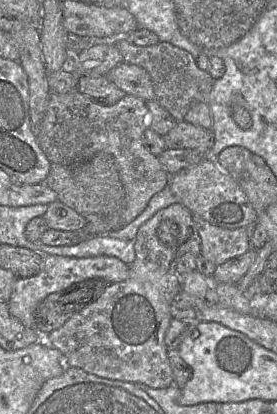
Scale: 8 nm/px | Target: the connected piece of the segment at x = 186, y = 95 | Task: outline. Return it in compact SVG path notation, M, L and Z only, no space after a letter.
M125 37L106 42L112 42L119 50L124 63L137 65L148 72L153 83L154 100L177 122L184 121L184 116L193 104L198 102L208 104L214 79L208 71L197 67L189 52L168 42L159 42L146 47L133 45Z

